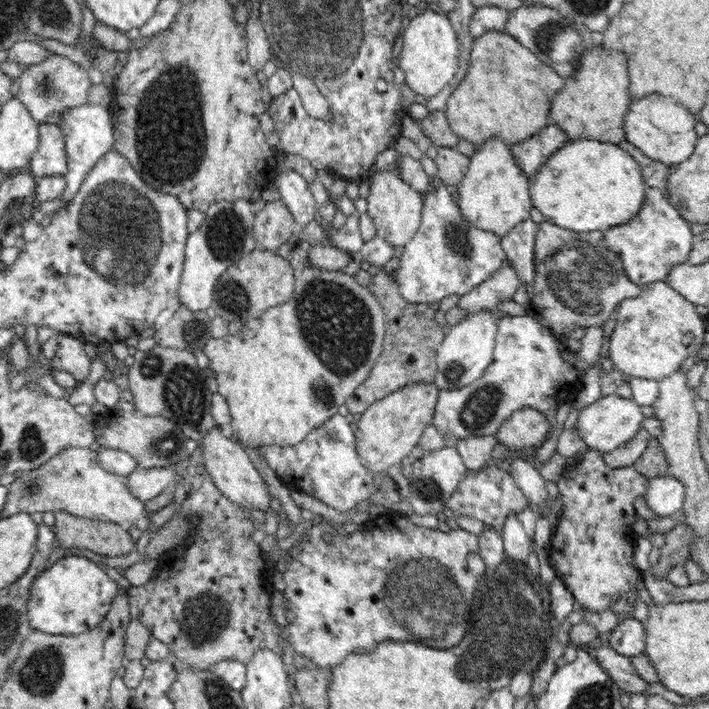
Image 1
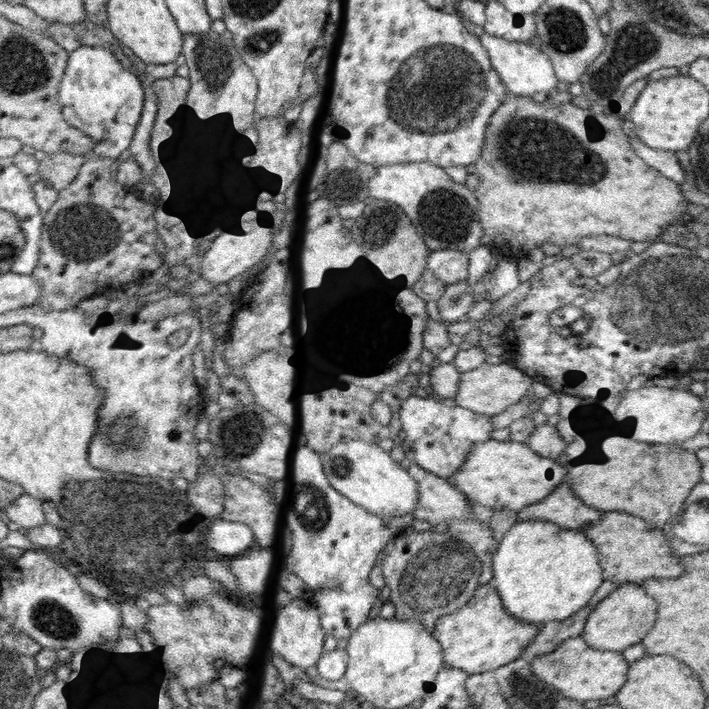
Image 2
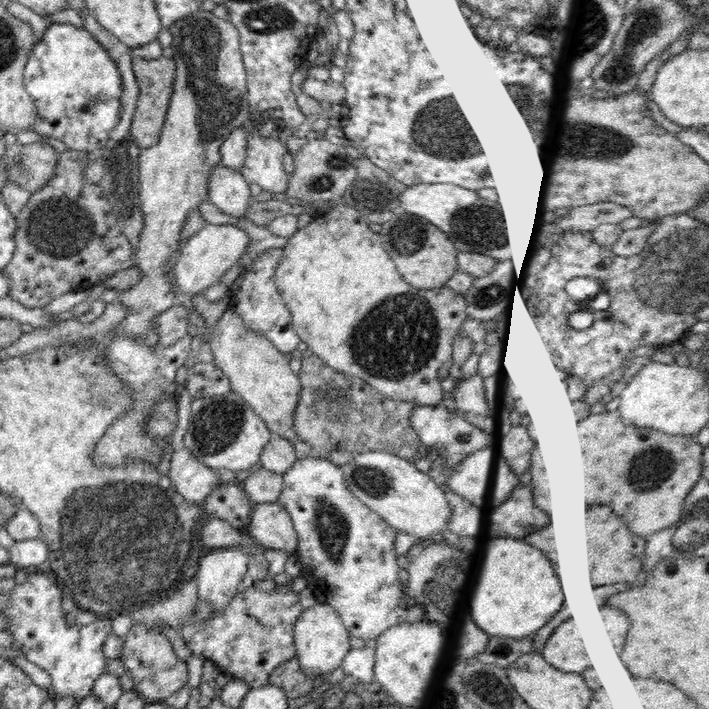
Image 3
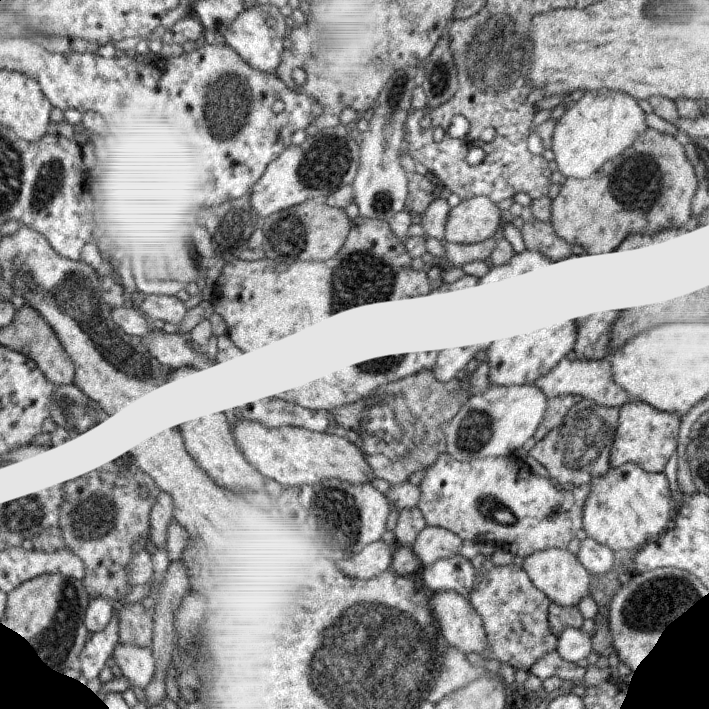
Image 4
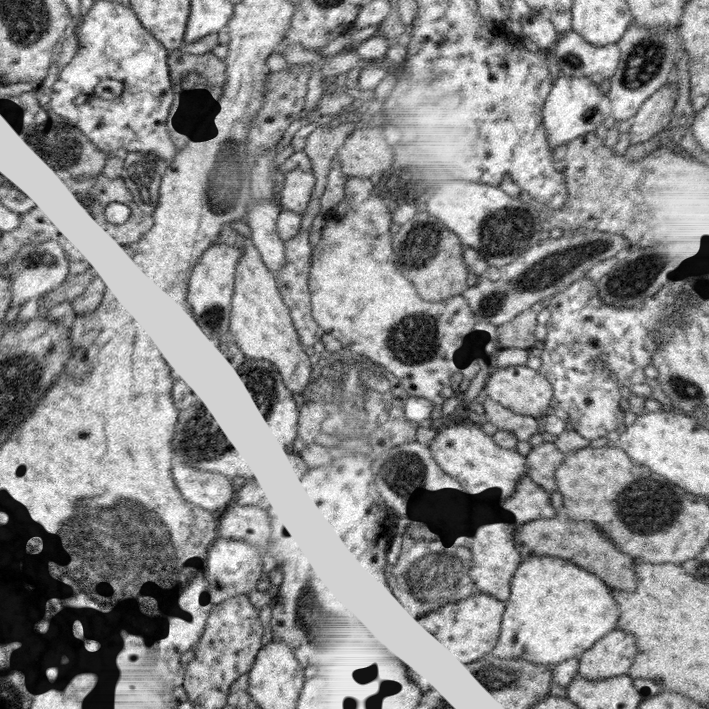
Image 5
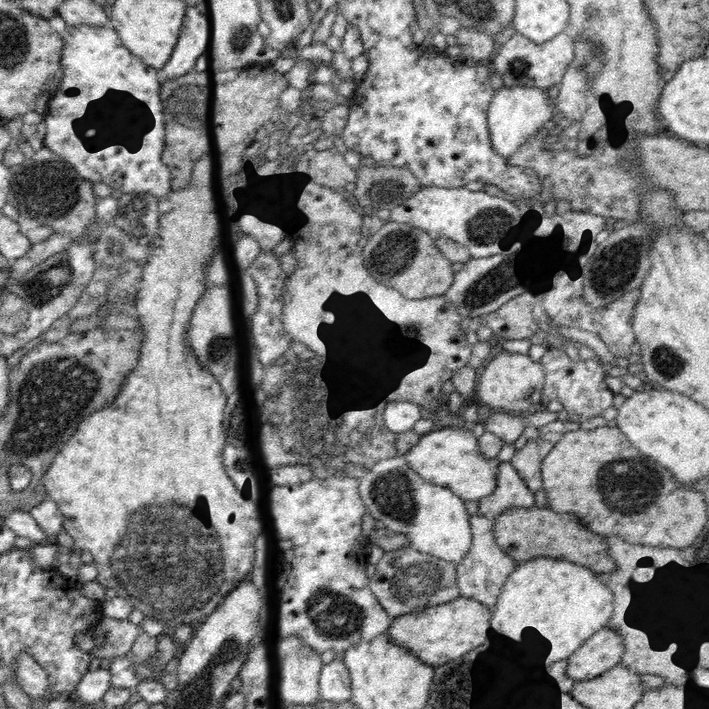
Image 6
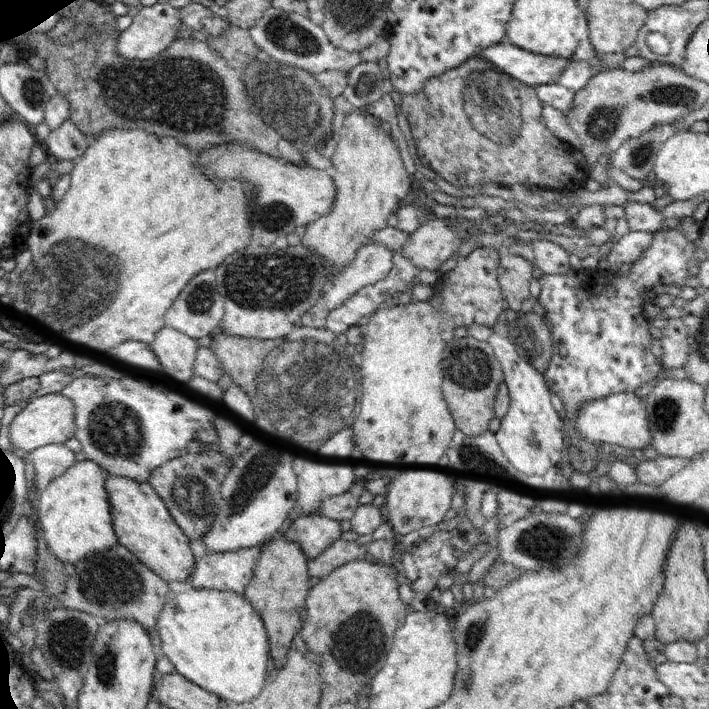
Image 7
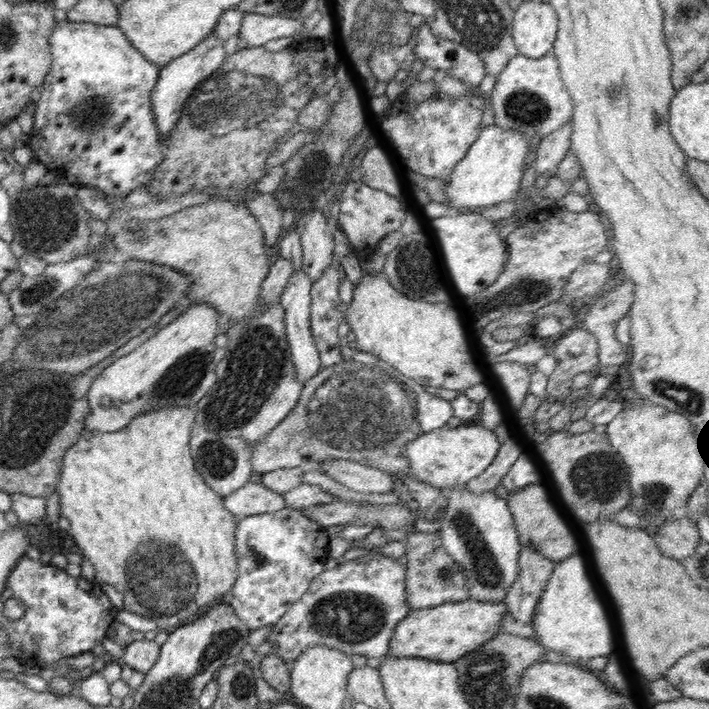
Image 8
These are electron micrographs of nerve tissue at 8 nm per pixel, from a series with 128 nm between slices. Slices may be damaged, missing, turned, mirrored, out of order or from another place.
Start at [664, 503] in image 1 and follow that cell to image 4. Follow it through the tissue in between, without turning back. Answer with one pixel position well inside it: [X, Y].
[572, 645]

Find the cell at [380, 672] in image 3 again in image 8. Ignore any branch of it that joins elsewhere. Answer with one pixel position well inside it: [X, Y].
[424, 692]

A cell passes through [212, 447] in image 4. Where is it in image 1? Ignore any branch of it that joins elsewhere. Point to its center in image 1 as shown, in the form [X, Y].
[233, 471]

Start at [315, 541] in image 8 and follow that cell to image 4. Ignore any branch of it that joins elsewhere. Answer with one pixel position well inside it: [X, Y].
[455, 571]

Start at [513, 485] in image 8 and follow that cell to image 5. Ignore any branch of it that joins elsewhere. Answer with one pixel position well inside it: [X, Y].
[530, 501]

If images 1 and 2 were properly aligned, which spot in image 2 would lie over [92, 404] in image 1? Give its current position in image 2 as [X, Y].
[293, 100]

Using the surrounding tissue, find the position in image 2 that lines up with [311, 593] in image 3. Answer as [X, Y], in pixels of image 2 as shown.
[293, 599]

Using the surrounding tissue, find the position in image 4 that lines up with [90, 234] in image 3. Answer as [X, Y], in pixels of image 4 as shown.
[115, 494]

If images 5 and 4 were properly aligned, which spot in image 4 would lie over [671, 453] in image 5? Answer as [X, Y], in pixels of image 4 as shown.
[602, 134]

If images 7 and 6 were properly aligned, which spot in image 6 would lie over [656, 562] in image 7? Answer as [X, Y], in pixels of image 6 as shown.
[672, 186]

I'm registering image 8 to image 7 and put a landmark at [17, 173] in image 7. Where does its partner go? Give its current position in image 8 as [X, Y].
[41, 570]

